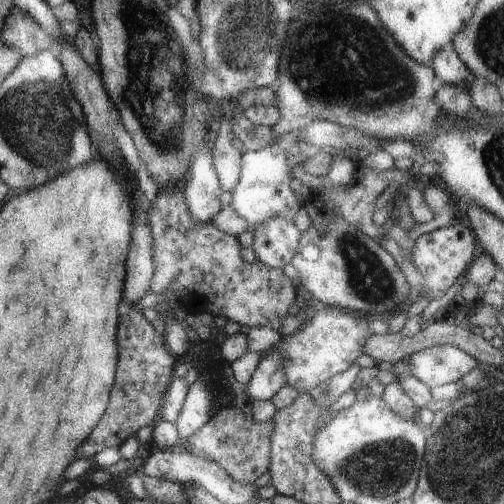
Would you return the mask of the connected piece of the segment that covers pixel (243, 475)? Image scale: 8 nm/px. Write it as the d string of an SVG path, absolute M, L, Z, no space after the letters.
M235 405L217 406L216 412L187 437L182 449L216 464L233 482L252 485L268 470L271 435L271 419L258 423L245 416Z

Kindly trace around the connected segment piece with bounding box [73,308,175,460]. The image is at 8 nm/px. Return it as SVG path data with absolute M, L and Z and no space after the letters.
M129 310L127 314L119 316L117 332L115 332L115 348L117 348L117 362L115 362L115 380L109 388L109 402L107 410L87 436L83 444L79 444L73 458L90 459L96 452L109 447L120 447L125 440L133 437L141 426L153 426L158 420L158 410L161 395L172 379L174 357L166 349L163 338L153 330L152 324L139 310Z

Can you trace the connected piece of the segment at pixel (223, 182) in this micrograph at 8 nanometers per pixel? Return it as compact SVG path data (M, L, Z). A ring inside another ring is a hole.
M220 134L212 148L212 163L218 176L218 187L221 192L230 191L239 180L240 154L231 145L231 136Z

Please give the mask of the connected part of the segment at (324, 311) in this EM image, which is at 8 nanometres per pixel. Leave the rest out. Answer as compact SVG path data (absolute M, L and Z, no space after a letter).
M325 306L313 310L303 326L287 336L281 336L272 347L282 354L282 369L286 384L299 393L305 393L316 384L355 365L355 358L362 352L362 342L372 333L368 328L370 318L353 316L350 311Z

